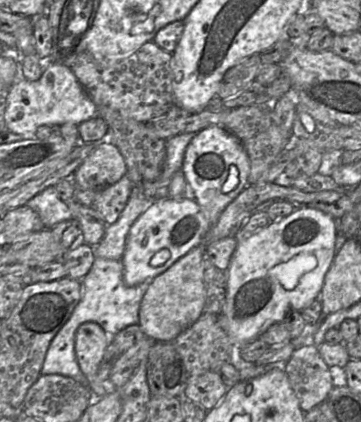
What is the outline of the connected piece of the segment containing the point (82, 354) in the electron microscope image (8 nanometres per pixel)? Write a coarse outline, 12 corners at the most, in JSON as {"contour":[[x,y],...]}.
{"contour":[[96,322],[79,326],[75,353],[94,398],[109,386],[98,379],[111,335]]}

